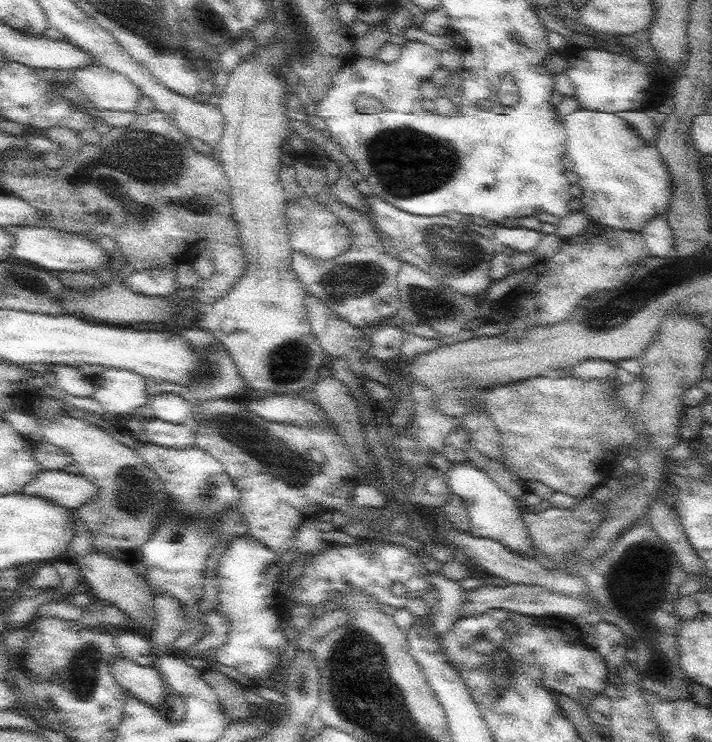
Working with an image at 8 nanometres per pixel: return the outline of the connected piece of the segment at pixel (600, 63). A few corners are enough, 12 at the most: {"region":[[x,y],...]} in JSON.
{"region":[[649,29],[632,52],[567,53],[579,108],[642,110],[660,60]]}

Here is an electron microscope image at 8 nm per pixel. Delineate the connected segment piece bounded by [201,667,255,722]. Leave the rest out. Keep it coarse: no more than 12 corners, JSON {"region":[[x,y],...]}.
{"region":[[217,668],[201,671],[231,722],[254,717],[245,688]]}

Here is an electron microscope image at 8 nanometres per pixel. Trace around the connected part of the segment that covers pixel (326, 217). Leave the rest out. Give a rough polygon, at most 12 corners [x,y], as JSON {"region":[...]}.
{"region":[[288,199],[293,251],[322,261],[352,247],[331,208]]}

